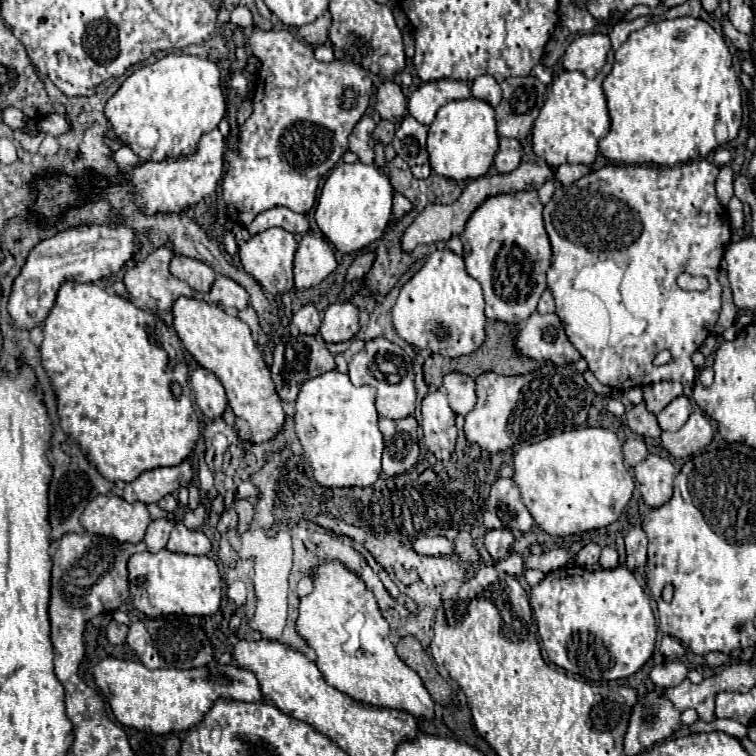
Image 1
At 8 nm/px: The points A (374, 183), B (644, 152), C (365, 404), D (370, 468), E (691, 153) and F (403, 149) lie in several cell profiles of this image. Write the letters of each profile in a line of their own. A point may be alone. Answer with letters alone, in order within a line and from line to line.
A
B E
C D
F

